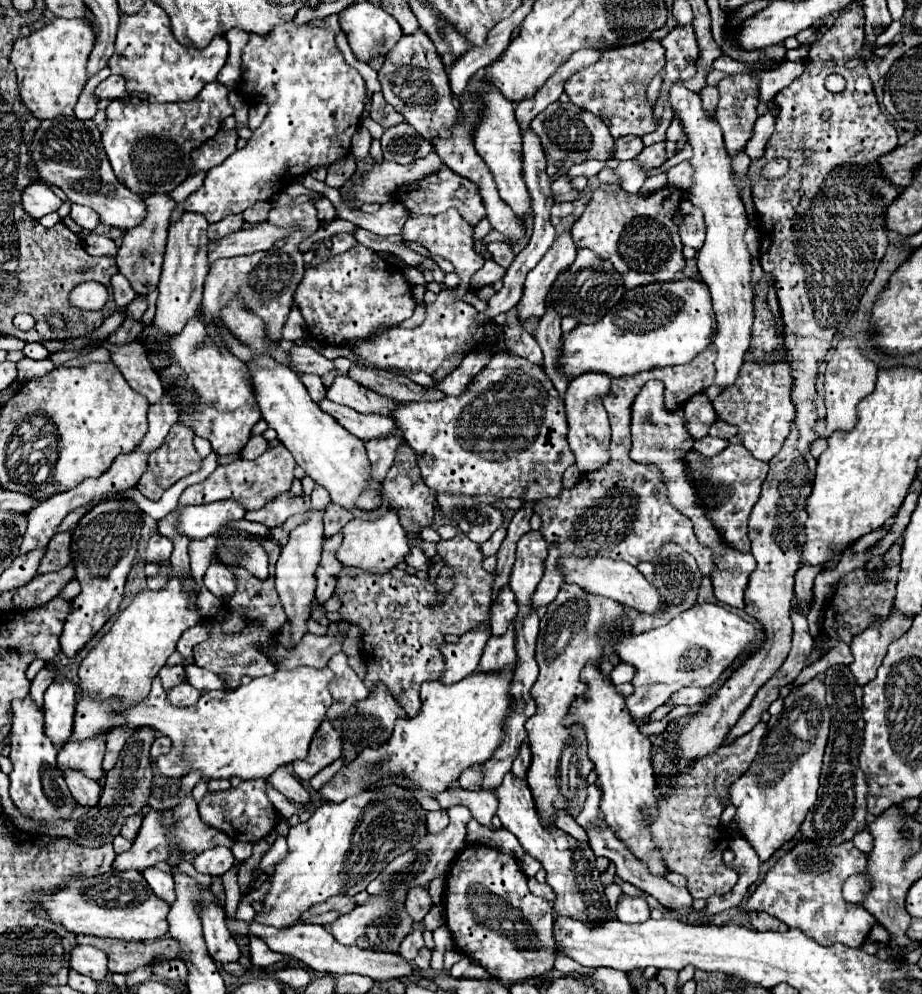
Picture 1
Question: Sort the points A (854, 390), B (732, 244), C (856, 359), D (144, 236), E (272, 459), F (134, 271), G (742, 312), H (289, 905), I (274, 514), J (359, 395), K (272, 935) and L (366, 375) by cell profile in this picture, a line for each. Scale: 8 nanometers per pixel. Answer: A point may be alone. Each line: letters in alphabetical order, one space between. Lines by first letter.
A C
B G
D F
E
H
I
J
K
L

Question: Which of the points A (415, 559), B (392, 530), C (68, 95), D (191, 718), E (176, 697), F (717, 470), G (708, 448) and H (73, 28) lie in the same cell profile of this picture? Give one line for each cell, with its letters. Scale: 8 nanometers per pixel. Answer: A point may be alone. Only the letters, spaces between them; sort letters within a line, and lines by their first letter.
A
B
C H
D
E
F
G

